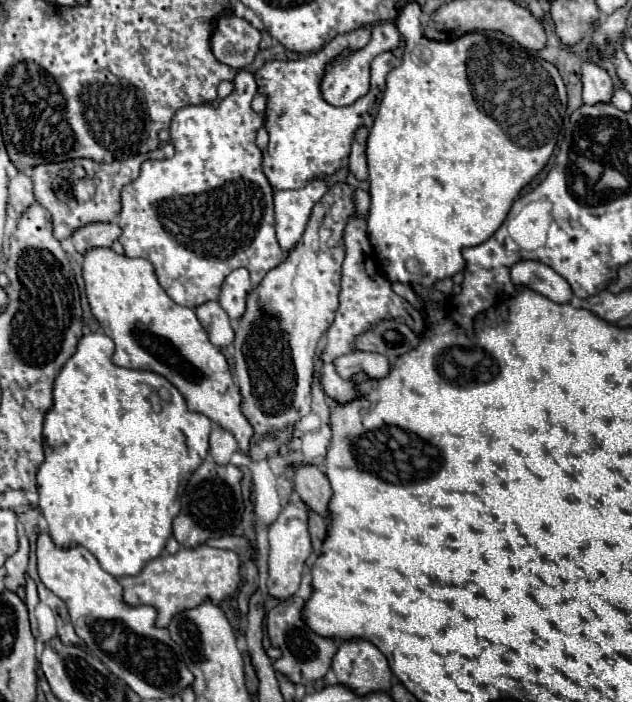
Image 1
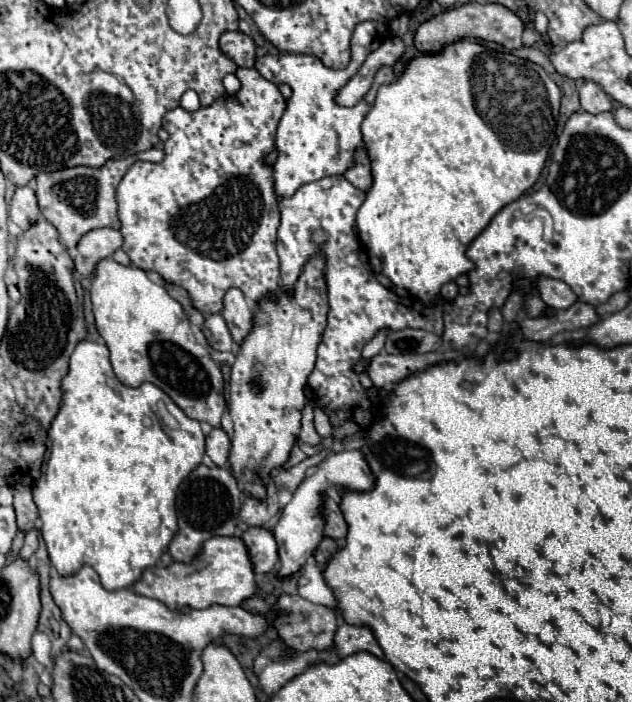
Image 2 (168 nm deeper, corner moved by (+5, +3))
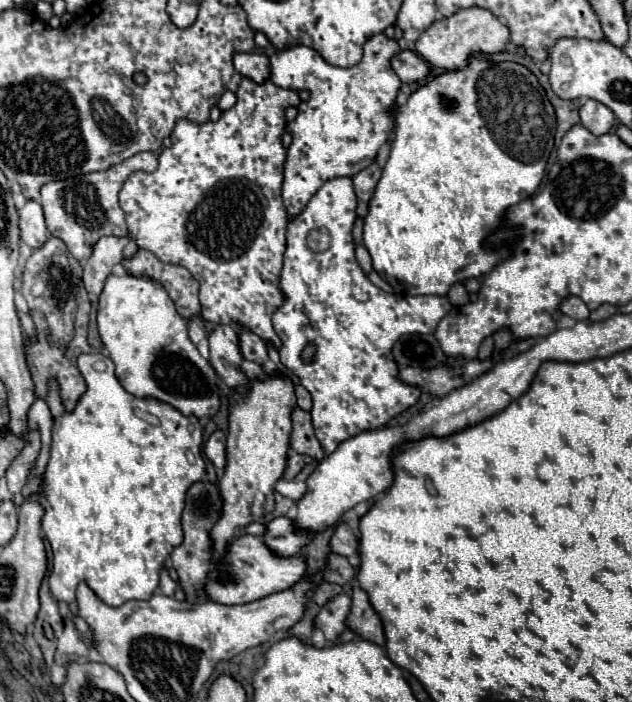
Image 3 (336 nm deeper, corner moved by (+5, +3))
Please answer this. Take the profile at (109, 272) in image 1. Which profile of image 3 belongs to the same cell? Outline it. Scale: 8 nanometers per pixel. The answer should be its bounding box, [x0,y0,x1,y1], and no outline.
[97,274,219,418]

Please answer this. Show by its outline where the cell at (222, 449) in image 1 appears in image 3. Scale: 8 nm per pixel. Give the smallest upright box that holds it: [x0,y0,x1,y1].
[205,430,225,468]

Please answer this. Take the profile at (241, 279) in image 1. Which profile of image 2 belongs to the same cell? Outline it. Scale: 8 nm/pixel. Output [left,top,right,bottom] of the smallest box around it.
[221,288,253,344]

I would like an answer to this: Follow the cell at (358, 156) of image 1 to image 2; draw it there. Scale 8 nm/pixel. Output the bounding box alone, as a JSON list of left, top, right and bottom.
[343,148,373,192]

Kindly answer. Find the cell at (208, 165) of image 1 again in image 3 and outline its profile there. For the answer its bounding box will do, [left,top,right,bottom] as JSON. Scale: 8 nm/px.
[119,80,301,348]

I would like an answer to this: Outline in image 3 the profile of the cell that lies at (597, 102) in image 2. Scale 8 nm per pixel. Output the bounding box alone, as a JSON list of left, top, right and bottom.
[581,100,615,136]

